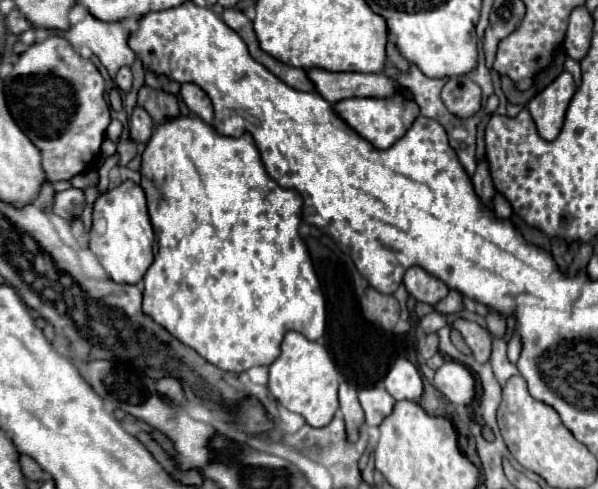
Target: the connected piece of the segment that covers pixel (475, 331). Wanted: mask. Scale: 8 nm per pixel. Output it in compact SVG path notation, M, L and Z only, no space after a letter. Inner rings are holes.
M457 318L451 324L451 328L463 336L465 344L471 348L473 358L477 362L489 362L489 358L491 358L491 334L485 328L475 328L475 322L463 320L463 318Z

